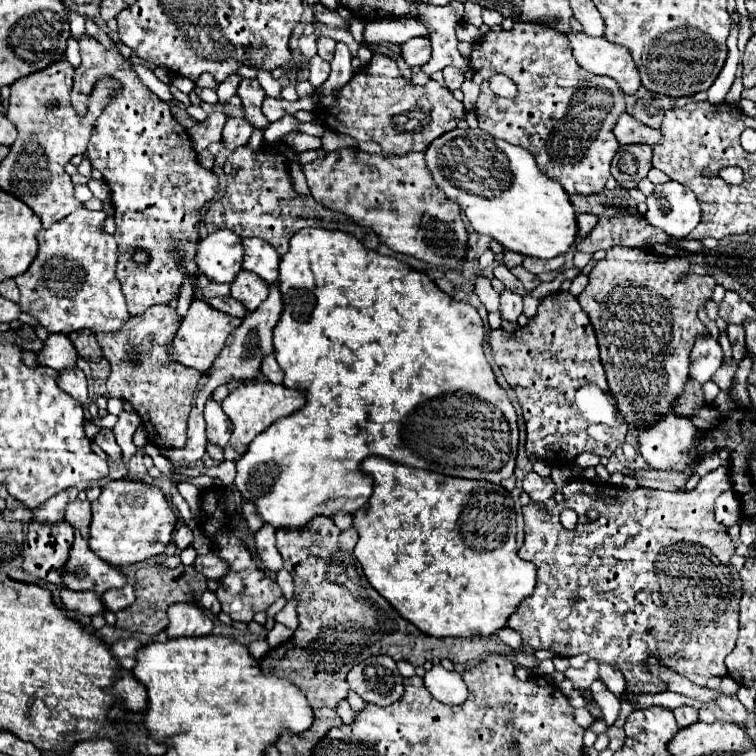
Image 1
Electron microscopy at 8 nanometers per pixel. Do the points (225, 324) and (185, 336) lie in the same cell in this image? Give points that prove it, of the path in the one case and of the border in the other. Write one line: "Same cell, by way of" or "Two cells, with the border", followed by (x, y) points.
Same cell, by way of (204, 324)

